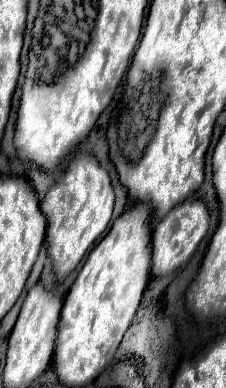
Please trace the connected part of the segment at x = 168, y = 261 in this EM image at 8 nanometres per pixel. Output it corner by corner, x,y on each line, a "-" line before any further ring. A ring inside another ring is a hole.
186,200
178,204
156,228
152,234
152,276
160,278
174,272
178,266
190,260
196,246
204,238
210,226
210,214
202,200

